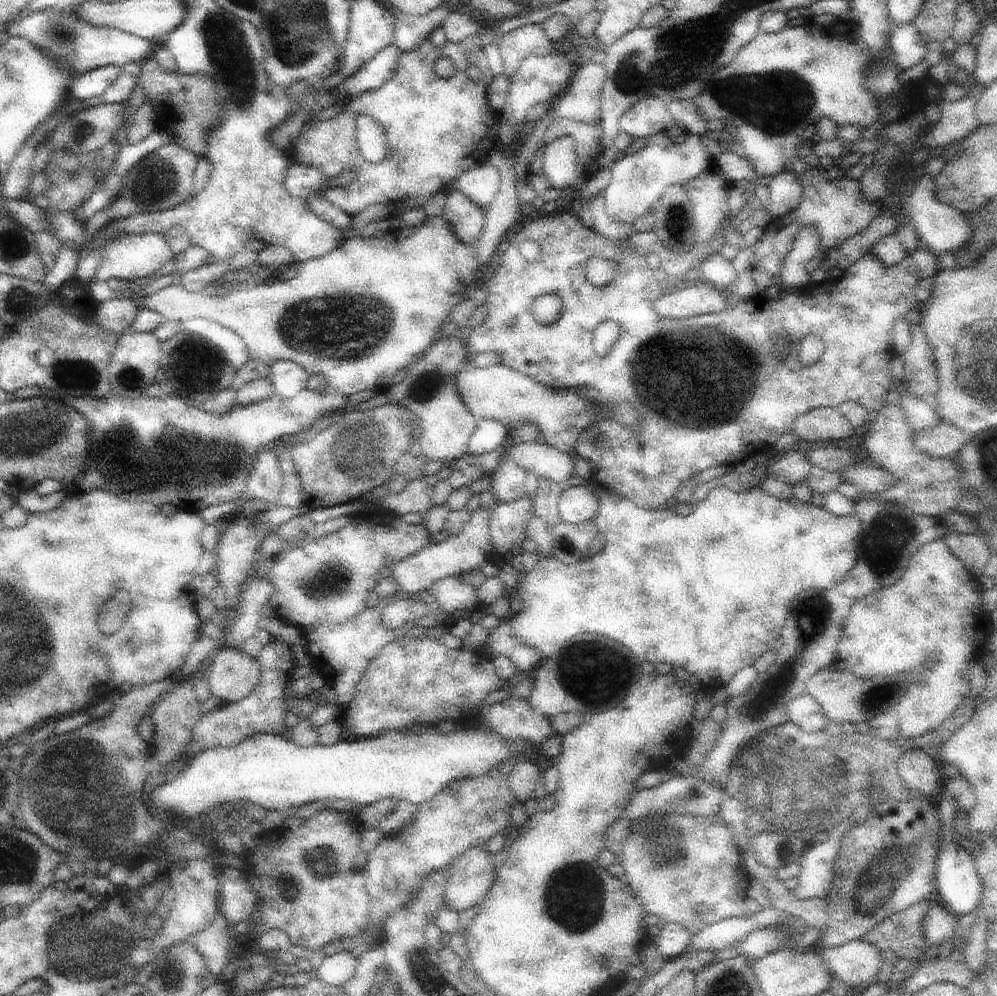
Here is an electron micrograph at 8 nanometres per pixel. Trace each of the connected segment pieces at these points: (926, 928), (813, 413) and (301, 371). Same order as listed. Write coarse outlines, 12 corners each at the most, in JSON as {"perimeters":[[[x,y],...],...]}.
{"perimeters":[[[937,896],[929,898],[923,922],[925,944],[955,938],[955,918],[943,910]],[[839,408],[801,414],[797,442],[849,438],[853,426]],[[279,360],[269,368],[275,394],[291,400],[305,390],[309,372]]]}

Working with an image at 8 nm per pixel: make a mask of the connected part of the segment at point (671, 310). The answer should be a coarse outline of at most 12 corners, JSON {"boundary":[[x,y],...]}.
{"boundary":[[705,280],[665,292],[653,302],[663,318],[691,318],[727,308]]}

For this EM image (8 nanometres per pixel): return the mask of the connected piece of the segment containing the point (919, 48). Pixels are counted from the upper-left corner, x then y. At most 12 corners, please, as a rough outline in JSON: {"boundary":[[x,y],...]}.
{"boundary":[[915,24],[893,28],[899,68],[919,68],[927,44]]}

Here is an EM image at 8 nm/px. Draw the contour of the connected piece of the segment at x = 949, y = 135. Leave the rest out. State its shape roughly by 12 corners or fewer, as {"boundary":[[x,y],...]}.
{"boundary":[[979,98],[943,100],[939,122],[921,138],[923,148],[965,140],[981,126]]}

